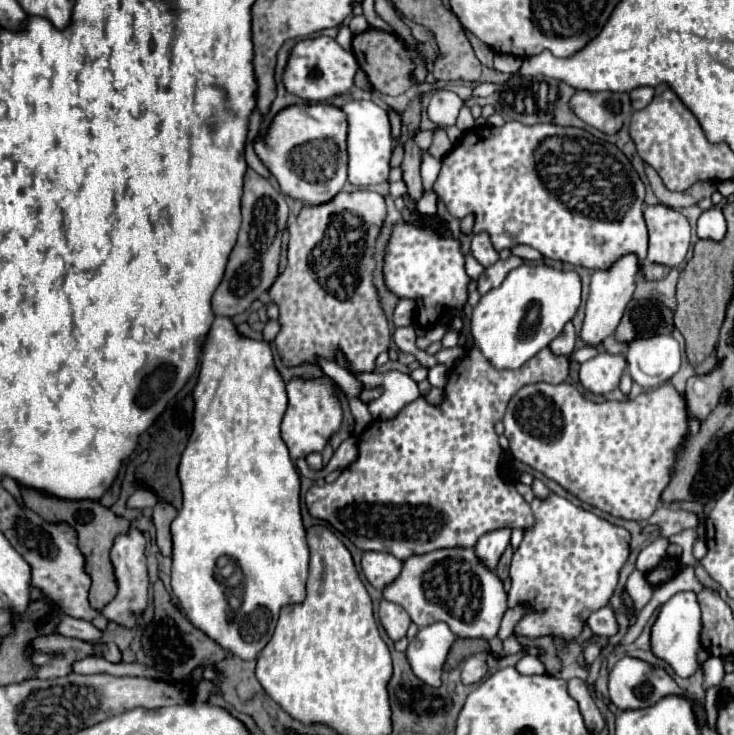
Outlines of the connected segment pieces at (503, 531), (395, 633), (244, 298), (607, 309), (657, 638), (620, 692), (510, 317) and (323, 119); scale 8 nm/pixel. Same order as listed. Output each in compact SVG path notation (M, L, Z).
M500 528L500 530L492 530L488 534L484 534L478 544L476 544L476 554L478 558L488 566L494 568L498 564L498 558L502 556L502 552L506 550L506 546L510 544L510 534L512 530L508 528Z
M382 600L378 616L380 616L380 622L382 622L386 634L394 642L406 636L406 630L410 626L410 618L408 618L408 614L406 614L406 610L402 606L396 606L396 604L388 602L388 600Z
M248 168L244 178L242 196L242 228L238 242L230 254L226 274L212 298L212 310L216 316L236 316L252 306L252 302L266 292L278 276L280 260L280 240L286 230L288 204L284 196L272 188L272 184Z
M624 254L620 256L608 270L596 270L592 274L592 282L590 282L590 296L586 300L586 318L582 324L582 340L586 340L588 344L596 346L600 344L606 336L614 334L626 304L632 300L632 294L636 290L636 280L640 274L640 262L636 258L636 254Z
M678 592L660 608L658 620L652 626L650 642L652 652L658 658L666 660L678 676L688 678L698 670L696 654L700 650L700 606L696 602L696 592Z
M624 656L614 664L614 668L610 670L610 676L608 676L608 690L610 690L612 704L616 704L620 710L648 708L648 706L656 704L660 698L670 696L670 694L686 696L664 668L652 666L650 662L644 662L640 658L632 658L632 656Z
M542 262L522 264L514 268L498 288L490 290L474 306L472 330L470 330L470 334L474 336L474 346L480 348L480 352L494 368L520 368L526 360L530 360L542 348L546 348L562 332L566 322L574 320L580 306L580 296L582 296L582 284L580 276L574 270L556 270Z
M332 104L290 106L276 114L266 140L256 142L256 154L280 182L286 196L300 200L304 206L330 202L346 182L346 116Z

